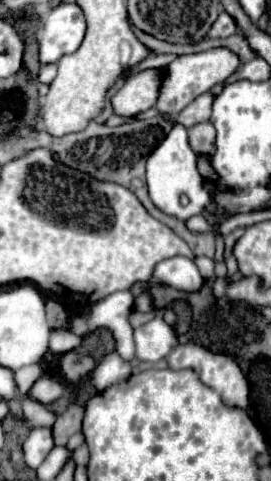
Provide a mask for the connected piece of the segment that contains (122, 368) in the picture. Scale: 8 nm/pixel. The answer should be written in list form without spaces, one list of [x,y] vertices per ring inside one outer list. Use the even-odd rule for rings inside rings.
[[[115,351],[107,353],[93,369],[93,373],[89,375],[89,381],[93,383],[93,387],[97,391],[105,391],[109,385],[121,383],[131,375],[131,365],[121,359]]]

